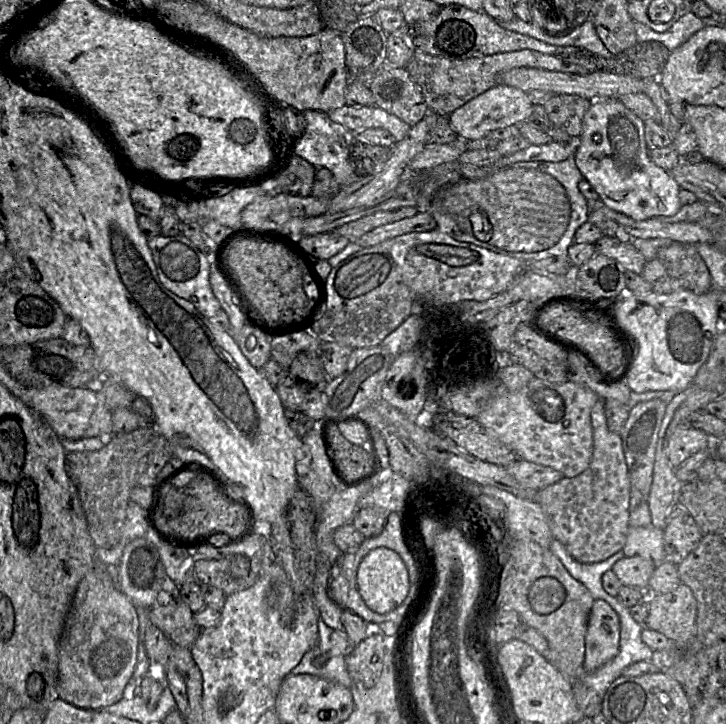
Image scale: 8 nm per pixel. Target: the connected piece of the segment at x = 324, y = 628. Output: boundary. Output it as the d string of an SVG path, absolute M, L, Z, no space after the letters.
M319 618L318 645L304 654L300 663L289 675L311 674L351 688L353 681L346 669L345 658L334 655L330 648L332 631L333 630Z

